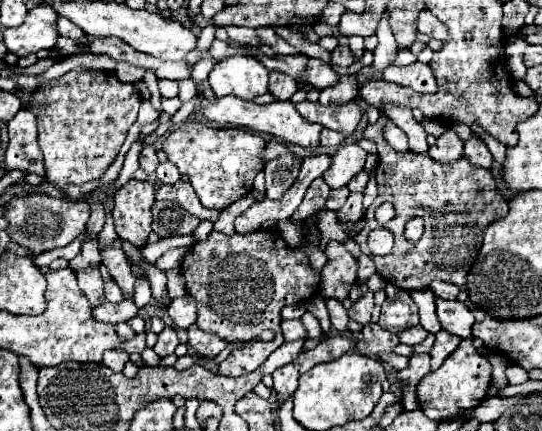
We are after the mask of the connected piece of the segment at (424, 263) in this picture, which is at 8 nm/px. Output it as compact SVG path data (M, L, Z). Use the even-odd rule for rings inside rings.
M381 115L375 123L367 123L363 131L363 137L371 139L377 145L377 155L379 155L379 165L377 165L379 195L365 211L365 217L373 221L373 227L377 227L375 209L385 201L391 201L397 215L385 227L393 231L395 247L391 255L385 257L371 255L365 249L367 231L369 231L367 227L363 229L363 233L355 237L355 241L361 247L361 251L365 251L373 259L377 273L387 283L397 285L399 289L407 289L407 291L427 289L435 279L463 287L465 275L469 273L469 267L473 265L473 259L477 257L477 251L483 243L483 229L507 215L507 201L499 193L491 171L469 165L465 157L455 165L439 165L429 155L395 151L383 137L385 119L389 117ZM415 215L423 217L425 233L417 245L411 245L403 237L403 227L405 221Z

